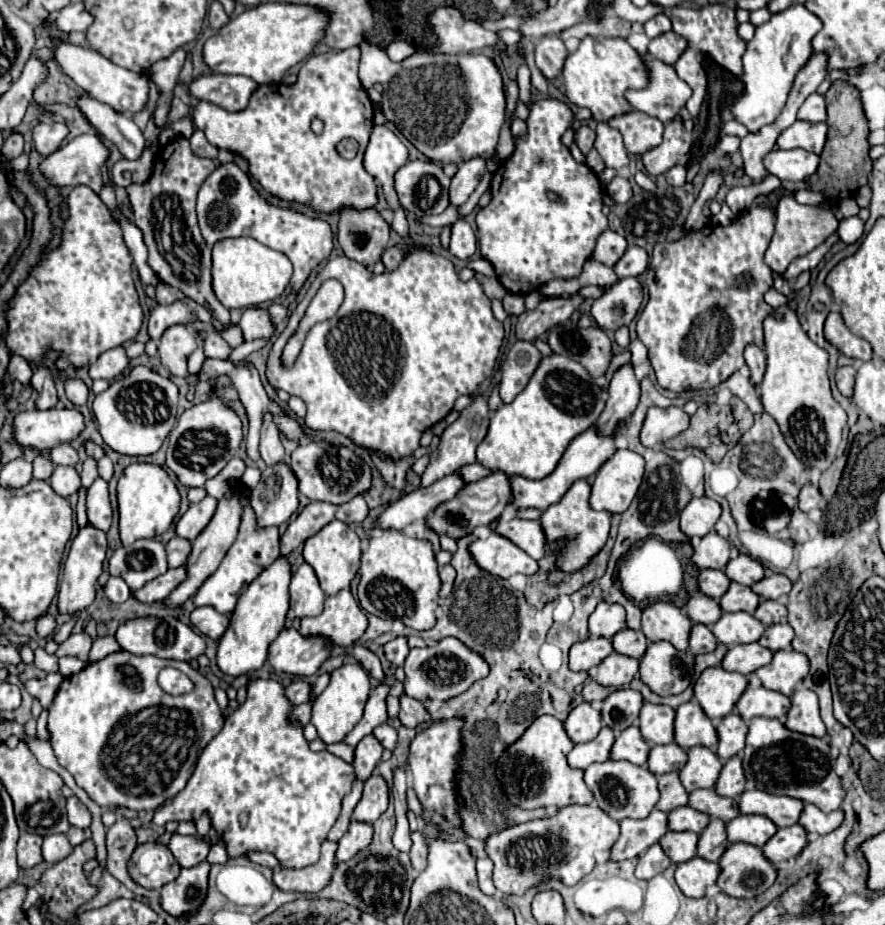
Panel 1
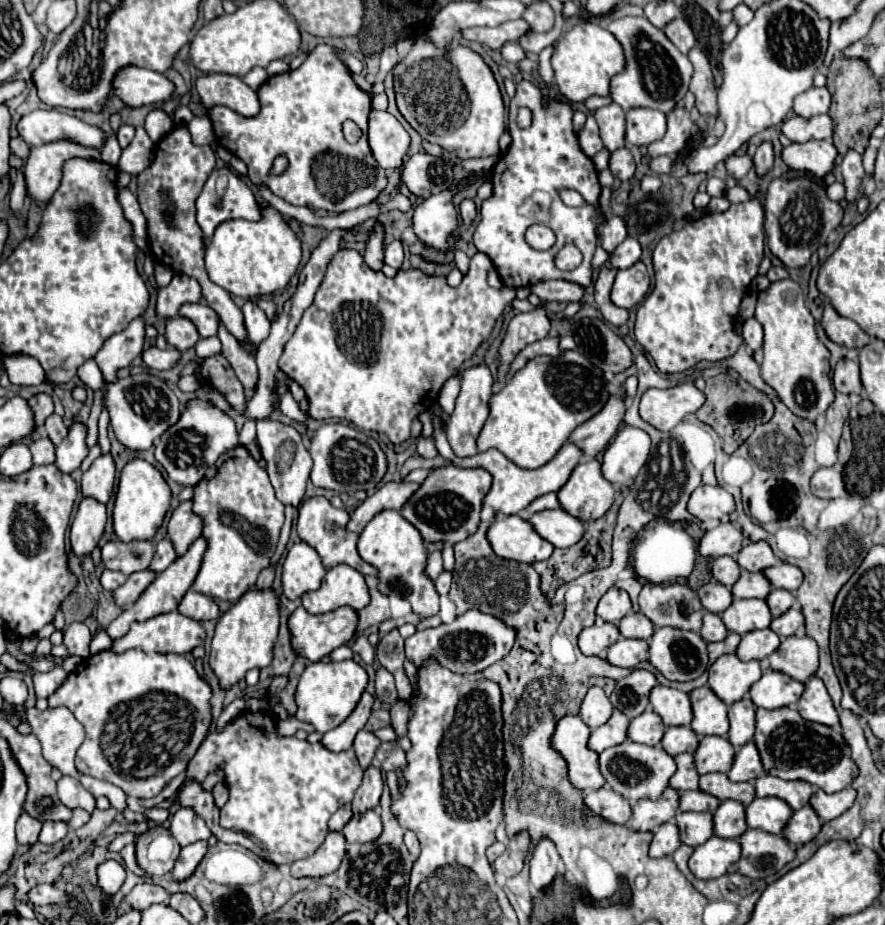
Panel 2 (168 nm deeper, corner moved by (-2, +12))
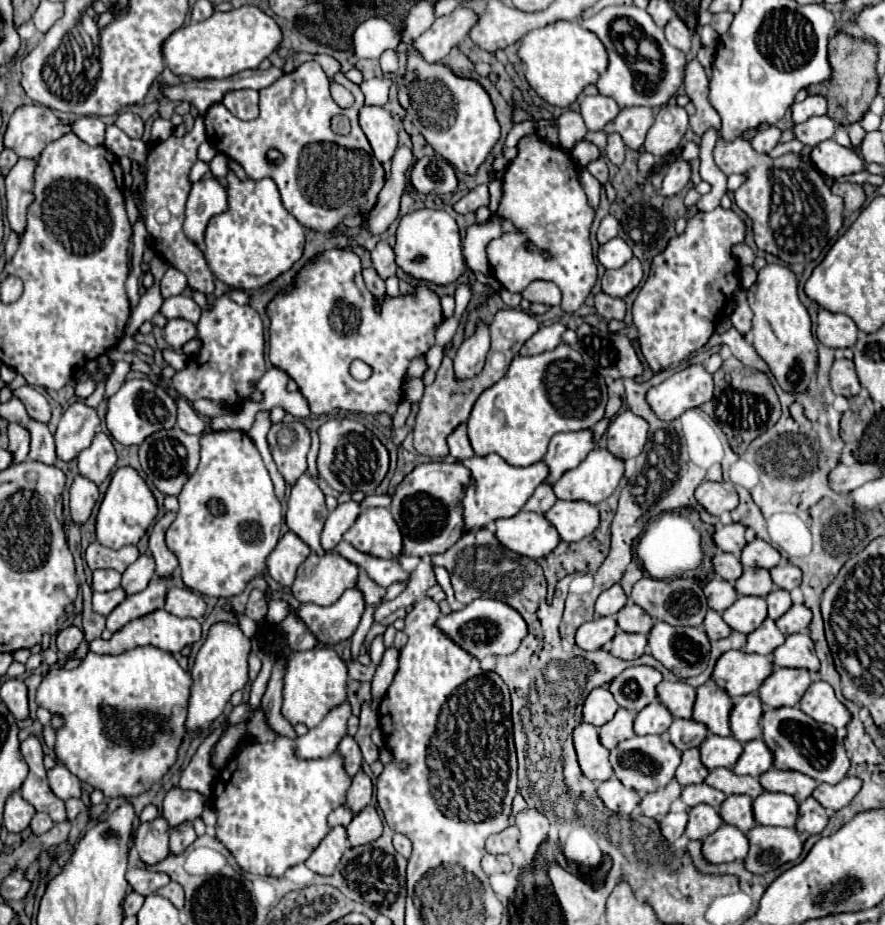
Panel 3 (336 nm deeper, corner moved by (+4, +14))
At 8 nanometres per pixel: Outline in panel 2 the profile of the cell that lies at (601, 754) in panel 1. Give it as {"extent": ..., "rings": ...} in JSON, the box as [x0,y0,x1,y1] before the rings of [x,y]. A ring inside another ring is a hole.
{"extent":[589,710,631,752],"rings":[[[615,710],[613,716],[609,718],[609,722],[605,722],[603,726],[599,726],[597,730],[591,732],[591,738],[589,738],[591,750],[603,752],[603,750],[607,750],[611,746],[617,746],[617,744],[625,742],[629,722],[631,720],[621,710]]]}

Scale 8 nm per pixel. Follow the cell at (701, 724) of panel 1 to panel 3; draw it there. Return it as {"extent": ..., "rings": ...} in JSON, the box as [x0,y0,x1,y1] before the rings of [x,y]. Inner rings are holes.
{"extent":[693,680,733,736],"rings":[[[709,680],[697,688],[693,720],[697,720],[699,724],[705,724],[709,734],[731,736],[731,730],[729,730],[731,708],[733,708],[731,698]]]}

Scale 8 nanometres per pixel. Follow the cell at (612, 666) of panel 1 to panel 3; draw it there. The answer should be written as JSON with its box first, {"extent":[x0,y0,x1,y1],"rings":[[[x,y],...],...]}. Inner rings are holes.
{"extent":[611,630,647,660],"rings":[[[619,630],[611,642],[611,654],[621,660],[635,660],[645,654],[647,636],[645,634],[627,634]]]}

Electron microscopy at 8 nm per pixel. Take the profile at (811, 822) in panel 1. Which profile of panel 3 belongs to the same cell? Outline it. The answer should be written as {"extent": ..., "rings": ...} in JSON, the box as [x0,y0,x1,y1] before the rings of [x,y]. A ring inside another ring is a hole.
{"extent":[813,778,861,812],"rings":[[[845,778],[841,780],[839,784],[817,784],[817,788],[813,790],[813,798],[829,812],[837,812],[841,808],[845,808],[853,798],[855,794],[859,792],[861,788],[861,780],[859,778]]]}

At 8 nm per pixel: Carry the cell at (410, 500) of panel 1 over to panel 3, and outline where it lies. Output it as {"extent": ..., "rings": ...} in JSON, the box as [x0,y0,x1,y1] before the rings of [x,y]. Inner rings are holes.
{"extent":[321,500,363,548],"rings":[[[355,500],[339,504],[329,514],[329,518],[325,522],[325,528],[323,528],[323,534],[321,534],[321,546],[323,548],[335,548],[341,542],[343,534],[353,526],[353,522],[357,520],[357,516],[361,512],[363,512],[363,508]]]}

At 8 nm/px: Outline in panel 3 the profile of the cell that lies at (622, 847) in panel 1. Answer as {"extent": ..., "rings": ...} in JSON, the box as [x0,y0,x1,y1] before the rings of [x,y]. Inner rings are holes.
{"extent":[639,780,681,820],"rings":[[[671,780],[665,788],[643,796],[643,800],[639,804],[643,816],[653,818],[653,820],[661,820],[669,812],[671,802],[679,798],[679,794],[681,794],[681,786],[677,784],[677,780]]]}

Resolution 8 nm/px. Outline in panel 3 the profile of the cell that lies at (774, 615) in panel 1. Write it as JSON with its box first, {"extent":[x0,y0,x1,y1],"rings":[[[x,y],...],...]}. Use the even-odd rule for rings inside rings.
{"extent":[765,588,791,620],"rings":[[[775,588],[773,592],[769,592],[765,596],[765,600],[767,600],[767,606],[769,606],[769,618],[773,618],[773,620],[783,616],[791,608],[791,598],[789,598],[787,590]]]}

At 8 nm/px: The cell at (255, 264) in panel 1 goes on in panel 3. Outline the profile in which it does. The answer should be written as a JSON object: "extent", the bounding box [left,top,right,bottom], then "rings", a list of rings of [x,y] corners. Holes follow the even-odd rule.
{"extent":[205,172,305,290],"rings":[[[235,172],[227,174],[229,210],[209,220],[205,232],[205,260],[217,280],[229,288],[253,290],[263,288],[283,272],[287,272],[303,254],[305,230],[291,216],[279,198],[279,190],[271,178],[259,182],[241,182]]]}

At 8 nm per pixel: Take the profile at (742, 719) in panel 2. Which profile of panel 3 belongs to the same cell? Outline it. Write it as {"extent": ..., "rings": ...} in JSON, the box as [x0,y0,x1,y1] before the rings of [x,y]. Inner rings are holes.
{"extent":[729,694,763,744],"rings":[[[757,694],[741,696],[733,704],[733,712],[729,716],[729,722],[731,722],[733,738],[739,740],[741,744],[761,736],[761,726],[759,726],[759,718],[761,718],[761,712],[763,712],[761,706],[763,704],[761,704]]]}

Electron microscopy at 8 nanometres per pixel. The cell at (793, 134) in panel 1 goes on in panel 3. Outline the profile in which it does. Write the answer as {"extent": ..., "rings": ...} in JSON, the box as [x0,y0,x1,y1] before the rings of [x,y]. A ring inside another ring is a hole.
{"extent":[793,116,835,148],"rings":[[[811,116],[807,122],[793,126],[795,138],[805,146],[813,148],[823,140],[829,140],[835,132],[835,122],[829,116]]]}

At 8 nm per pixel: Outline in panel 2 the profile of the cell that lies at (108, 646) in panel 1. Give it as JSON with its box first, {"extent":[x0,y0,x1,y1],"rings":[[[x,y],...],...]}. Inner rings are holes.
{"extent":[107,538,205,640],"rings":[[[197,538],[197,540],[191,544],[191,548],[187,550],[187,554],[185,554],[183,558],[177,558],[167,570],[163,570],[161,574],[157,574],[155,580],[147,586],[147,590],[139,596],[139,600],[137,600],[135,604],[131,604],[129,608],[125,608],[125,610],[121,612],[121,616],[115,618],[115,620],[109,624],[107,634],[111,636],[111,640],[121,638],[123,634],[127,634],[127,630],[129,630],[129,626],[131,626],[133,622],[143,622],[143,620],[147,620],[147,618],[153,618],[153,616],[159,616],[159,614],[165,614],[165,612],[173,612],[173,610],[179,606],[179,602],[181,602],[181,598],[185,596],[185,592],[191,588],[191,584],[193,584],[193,580],[195,580],[195,574],[199,572],[199,562],[203,560],[203,550],[205,550],[205,542],[203,542],[203,538]]]}

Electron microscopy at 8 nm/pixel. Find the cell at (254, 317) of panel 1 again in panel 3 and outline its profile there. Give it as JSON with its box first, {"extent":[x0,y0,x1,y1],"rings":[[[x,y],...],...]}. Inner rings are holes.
{"extent":[171,296,267,406],"rings":[[[221,296],[215,300],[213,310],[201,314],[197,330],[203,342],[201,352],[197,356],[197,362],[201,366],[187,366],[185,370],[173,376],[171,384],[177,390],[177,394],[187,398],[189,402],[209,398],[231,406],[247,398],[259,400],[261,394],[257,392],[255,382],[267,370],[263,360],[265,340],[261,316],[251,306],[239,306],[229,296]]]}

